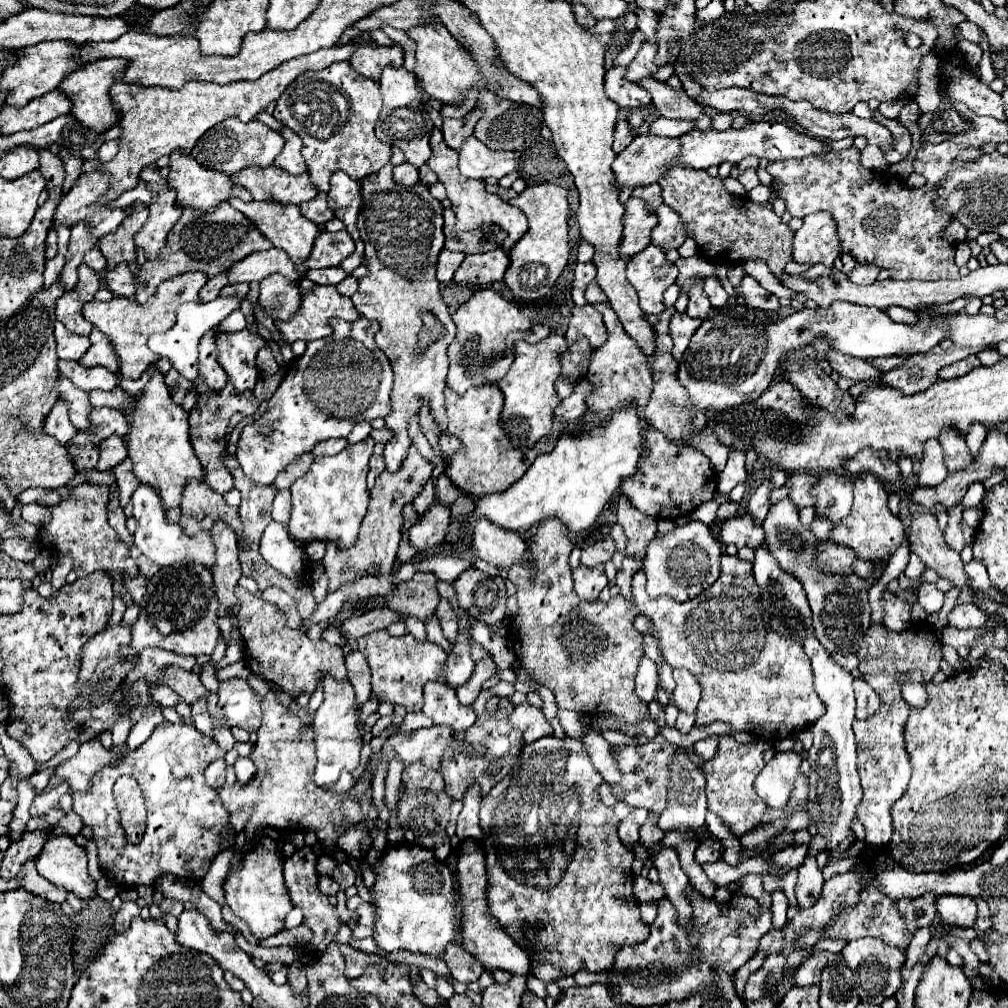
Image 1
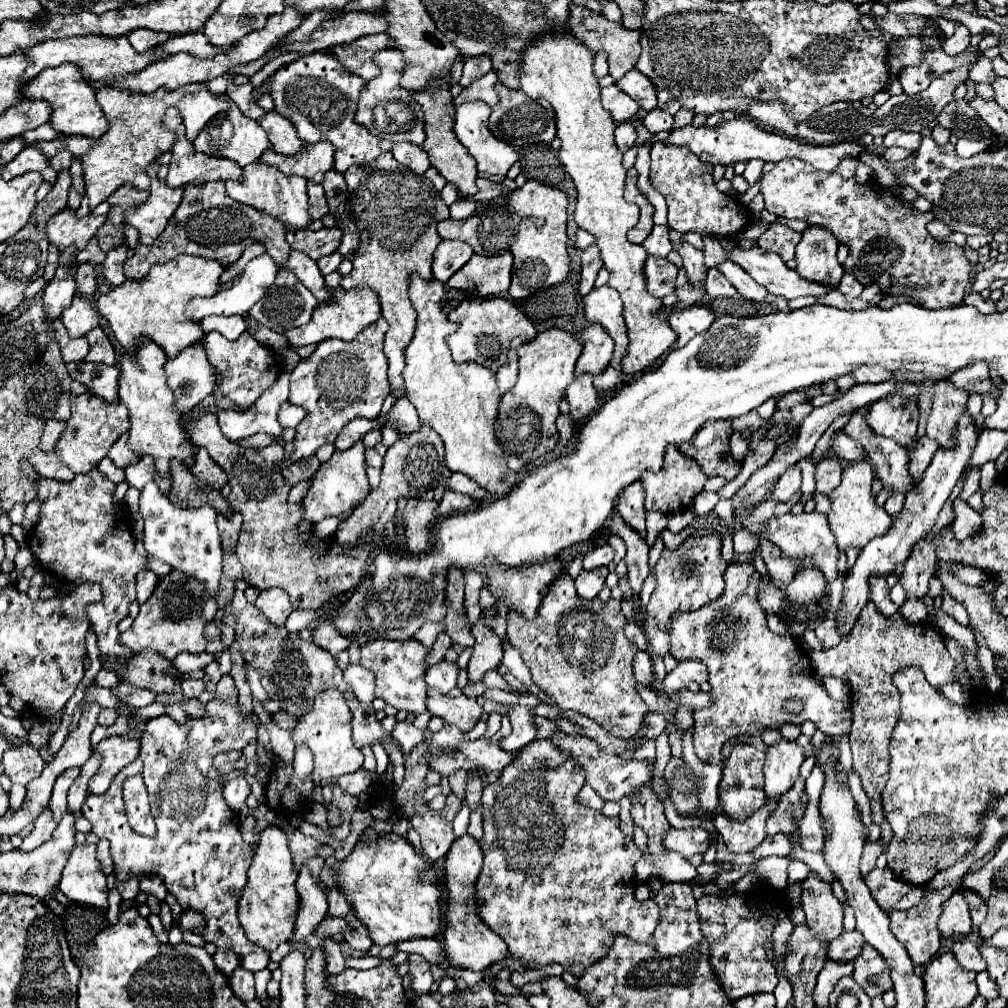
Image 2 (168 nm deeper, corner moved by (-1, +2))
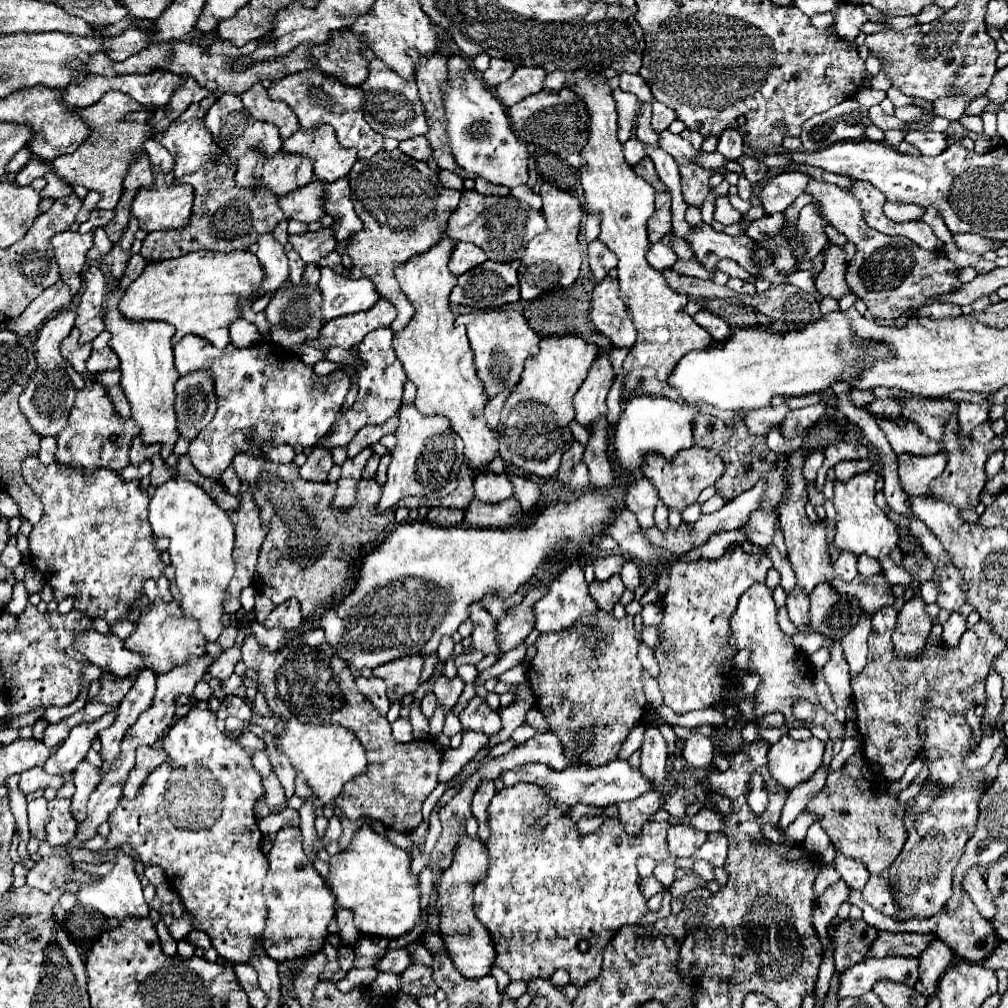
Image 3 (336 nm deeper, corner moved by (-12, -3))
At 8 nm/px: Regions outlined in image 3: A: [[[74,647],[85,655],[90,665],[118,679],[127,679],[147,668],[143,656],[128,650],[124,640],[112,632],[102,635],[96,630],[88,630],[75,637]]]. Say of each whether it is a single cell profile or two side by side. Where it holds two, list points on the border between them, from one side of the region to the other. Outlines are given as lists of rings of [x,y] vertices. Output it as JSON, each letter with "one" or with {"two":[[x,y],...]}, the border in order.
{"A":"one"}

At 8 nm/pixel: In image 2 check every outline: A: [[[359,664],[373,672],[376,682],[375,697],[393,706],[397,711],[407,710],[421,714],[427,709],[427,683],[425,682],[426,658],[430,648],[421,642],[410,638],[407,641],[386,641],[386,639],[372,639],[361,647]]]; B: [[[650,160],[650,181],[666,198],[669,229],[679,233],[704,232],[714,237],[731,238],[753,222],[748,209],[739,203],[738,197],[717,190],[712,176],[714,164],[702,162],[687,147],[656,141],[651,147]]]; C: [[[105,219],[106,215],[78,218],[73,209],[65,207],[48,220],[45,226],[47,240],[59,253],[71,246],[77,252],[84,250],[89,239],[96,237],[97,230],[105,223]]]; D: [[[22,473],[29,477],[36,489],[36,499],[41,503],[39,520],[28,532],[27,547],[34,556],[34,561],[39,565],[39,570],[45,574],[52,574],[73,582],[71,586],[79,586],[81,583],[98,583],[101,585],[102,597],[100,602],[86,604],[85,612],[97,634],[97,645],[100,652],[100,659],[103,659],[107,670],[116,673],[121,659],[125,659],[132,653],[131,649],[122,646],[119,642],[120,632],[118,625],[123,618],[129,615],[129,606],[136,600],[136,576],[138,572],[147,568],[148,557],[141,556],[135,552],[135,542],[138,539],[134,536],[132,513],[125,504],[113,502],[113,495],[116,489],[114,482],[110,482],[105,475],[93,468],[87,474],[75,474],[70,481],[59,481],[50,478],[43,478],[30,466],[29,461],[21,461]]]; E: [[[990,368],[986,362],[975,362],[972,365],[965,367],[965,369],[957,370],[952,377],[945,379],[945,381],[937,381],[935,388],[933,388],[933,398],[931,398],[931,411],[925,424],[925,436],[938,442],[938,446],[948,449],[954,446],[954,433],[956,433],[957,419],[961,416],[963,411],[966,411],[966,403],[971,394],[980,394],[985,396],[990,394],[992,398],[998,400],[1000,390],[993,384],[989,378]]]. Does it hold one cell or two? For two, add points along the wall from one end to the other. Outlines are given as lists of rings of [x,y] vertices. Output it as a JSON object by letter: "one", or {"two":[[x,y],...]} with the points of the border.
{"A":"one","B":"one","C":"one","D":"one","E":{"two":[[948,378],[954,385],[970,394]]}}

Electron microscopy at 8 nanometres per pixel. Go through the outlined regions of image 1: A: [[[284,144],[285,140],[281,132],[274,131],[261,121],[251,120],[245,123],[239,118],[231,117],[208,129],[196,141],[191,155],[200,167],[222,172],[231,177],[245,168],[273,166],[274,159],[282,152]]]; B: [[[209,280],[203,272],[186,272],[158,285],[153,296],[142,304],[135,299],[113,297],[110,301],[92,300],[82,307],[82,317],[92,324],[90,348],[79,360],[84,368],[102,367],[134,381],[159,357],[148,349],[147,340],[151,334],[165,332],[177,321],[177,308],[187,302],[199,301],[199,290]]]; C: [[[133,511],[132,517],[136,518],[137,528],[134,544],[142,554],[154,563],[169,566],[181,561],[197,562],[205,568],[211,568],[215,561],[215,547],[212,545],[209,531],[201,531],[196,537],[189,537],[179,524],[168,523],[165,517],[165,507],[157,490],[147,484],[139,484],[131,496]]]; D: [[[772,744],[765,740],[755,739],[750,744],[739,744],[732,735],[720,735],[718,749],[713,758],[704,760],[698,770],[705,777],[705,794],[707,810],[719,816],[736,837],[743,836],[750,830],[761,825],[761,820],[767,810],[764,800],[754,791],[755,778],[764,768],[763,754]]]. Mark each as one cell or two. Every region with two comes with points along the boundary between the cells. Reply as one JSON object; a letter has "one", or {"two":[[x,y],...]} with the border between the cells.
{"A":"one","B":{"two":[[93,329],[99,330],[109,340],[118,363],[118,373]]},"C":"one","D":"one"}

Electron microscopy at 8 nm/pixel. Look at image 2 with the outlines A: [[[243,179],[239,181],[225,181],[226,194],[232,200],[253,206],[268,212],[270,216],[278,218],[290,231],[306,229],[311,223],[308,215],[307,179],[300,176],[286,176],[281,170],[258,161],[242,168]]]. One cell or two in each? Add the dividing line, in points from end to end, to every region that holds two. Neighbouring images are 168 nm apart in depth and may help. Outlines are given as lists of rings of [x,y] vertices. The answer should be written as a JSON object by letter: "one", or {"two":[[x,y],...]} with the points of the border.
{"A":"one"}

